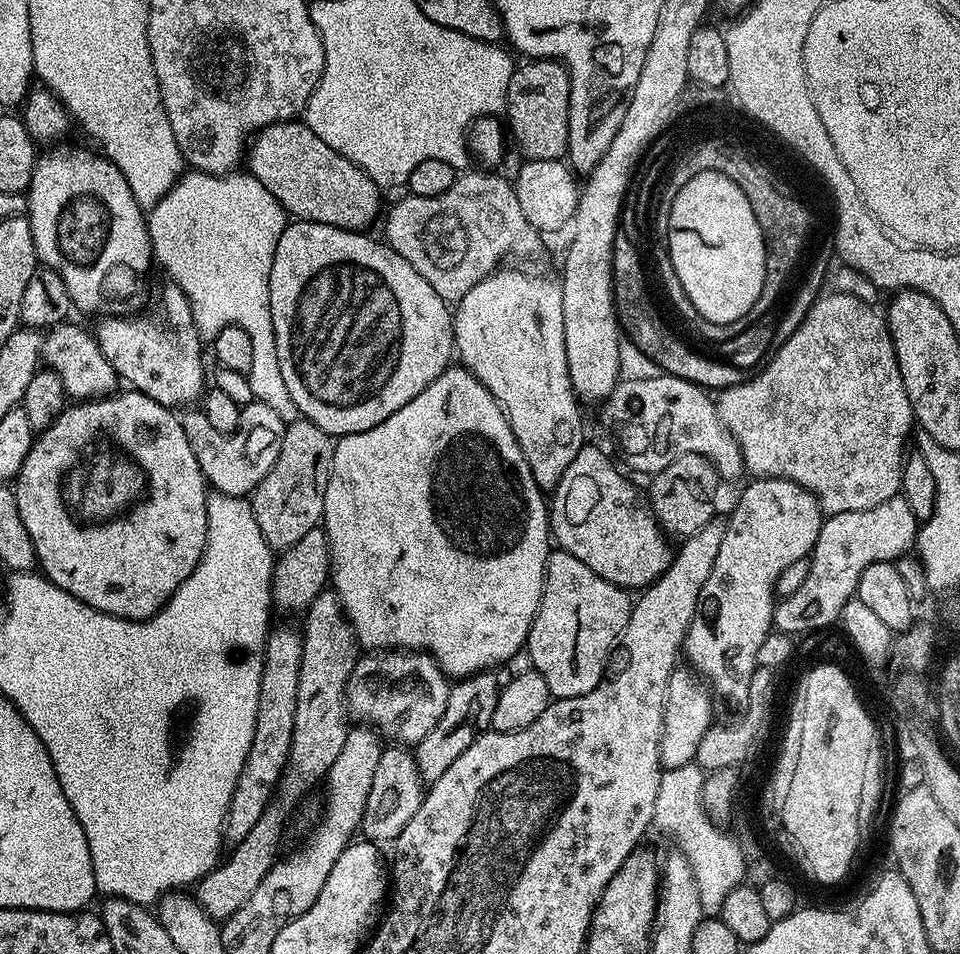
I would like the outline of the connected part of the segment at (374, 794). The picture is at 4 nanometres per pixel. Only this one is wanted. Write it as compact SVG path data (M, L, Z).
M404 746L388 747L381 751L378 758L378 770L374 770L374 782L370 786L370 798L366 798L366 810L360 819L359 831L363 839L373 842L395 842L402 830L406 830L406 822L418 814L418 806L424 801L426 791L415 755Z

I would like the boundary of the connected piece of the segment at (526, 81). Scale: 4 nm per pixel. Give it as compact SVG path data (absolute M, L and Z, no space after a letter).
M529 59L513 70L510 78L508 100L506 107L507 127L510 136L516 139L516 144L525 152L528 160L559 160L568 150L568 115L570 114L570 74L568 67L558 60Z

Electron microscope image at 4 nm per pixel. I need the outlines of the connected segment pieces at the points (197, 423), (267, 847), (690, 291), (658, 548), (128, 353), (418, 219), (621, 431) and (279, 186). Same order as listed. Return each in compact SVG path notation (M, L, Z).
M262 402L251 405L252 420L245 419L239 429L231 434L214 430L203 410L188 410L180 416L180 425L186 434L186 442L190 442L190 450L194 450L194 458L198 458L198 466L202 470L205 481L215 491L231 496L247 497L266 478L270 466L278 458L278 450L282 450L285 424L270 406Z
M331 590L320 592L318 598L308 605L302 619L304 641L302 666L298 672L298 702L294 702L294 730L280 782L262 818L258 818L250 834L246 834L246 838L242 838L242 842L231 849L232 857L229 860L221 859L211 872L194 885L196 901L217 922L229 920L234 910L238 910L238 906L250 898L250 894L258 888L258 882L262 882L262 878L271 870L278 859L276 850L288 815L314 784L319 785L327 777L330 766L334 766L342 751L342 742L346 742L350 720L346 715L344 691L358 659L356 636L352 632L352 625L348 623L348 617L344 615L344 607Z
M702 172L682 186L670 207L666 243L671 270L702 319L732 323L758 301L766 277L763 231L746 194L726 174Z
M586 446L578 450L574 462L566 466L558 486L550 496L550 536L559 551L574 554L578 562L586 562L594 574L606 578L625 590L643 590L667 570L674 555L669 537L652 514L645 497L612 465L612 460L600 448Z
M171 282L165 283L165 288L160 292L160 301L156 304L156 309L153 312L148 312L145 316L136 316L140 314L128 314L132 316L112 316L113 314L108 314L103 317L104 320L101 322L97 328L94 328L94 335L96 341L98 342L98 346L102 350L102 354L106 354L106 362L110 362L110 366L114 366L114 370L116 371L117 377L121 381L124 380L126 383L125 385L131 386L135 391L141 392L142 394L146 394L150 398L154 398L154 402L158 402L162 406L166 406L167 408L176 410L179 409L179 404L188 404L184 406L192 406L192 404L201 399L206 391L206 383L204 384L204 352L206 356L206 348L200 345L200 332L201 329L198 325L194 322L194 314L192 313L192 307L190 306L190 302L186 298L186 294L182 289L180 289L177 284L173 284Z
M480 170L484 172L465 171L463 174L457 175L454 186L450 186L450 190L446 190L446 194L434 194L434 198L422 198L421 196L413 196L404 194L397 204L387 205L386 211L382 216L382 224L384 220L384 236L388 247L393 248L396 252L400 252L406 258L406 262L410 262L410 266L414 266L414 270L418 270L418 274L422 274L422 278L426 278L426 282L430 282L430 286L434 286L434 290L443 300L449 302L458 302L470 290L474 290L474 286L478 286L478 282L482 282L487 276L491 276L503 265L503 260L508 255L512 256L532 256L540 248L541 233L526 218L526 214L522 214L522 206L518 206L518 198L516 197L516 189L511 179L503 180L500 176L495 176L495 171Z
M655 375L641 380L621 379L606 399L608 424L625 462L636 472L655 474L666 470L682 454L698 454L710 460L721 477L736 480L745 475L740 447L721 422L713 397L692 381Z
M299 119L261 128L247 149L246 168L251 176L258 178L263 188L278 198L285 213L296 220L349 230L368 230L381 215L380 185L338 150L326 146L326 142Z

